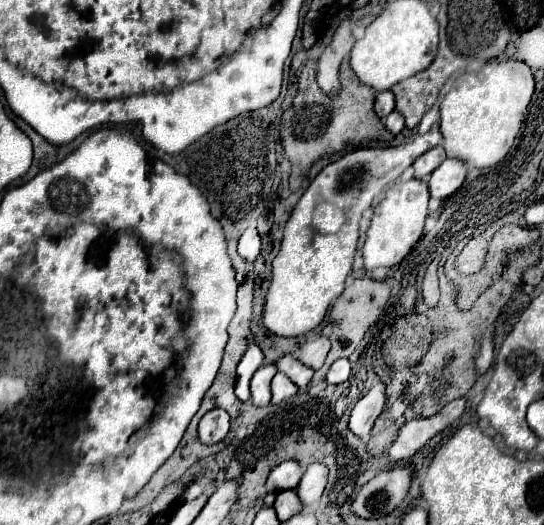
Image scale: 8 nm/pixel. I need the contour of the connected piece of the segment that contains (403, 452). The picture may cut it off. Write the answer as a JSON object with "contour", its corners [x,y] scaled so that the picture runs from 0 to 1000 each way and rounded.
{"contour":[[[772,796],[772,800],[754,800],[735,815],[732,834],[724,838],[724,846],[713,850],[710,865],[732,880],[732,876],[754,876],[776,850],[787,846],[790,834],[798,834],[801,827],[809,827],[805,819],[798,819],[798,811],[790,811],[787,804],[790,796]]]}

